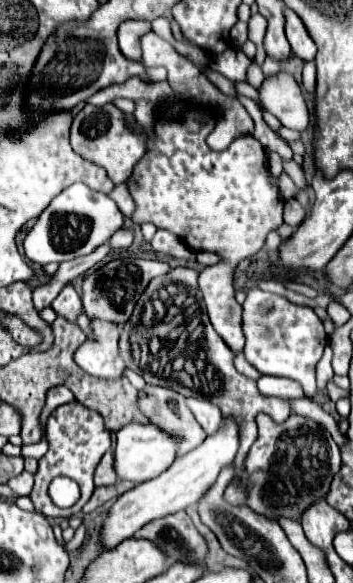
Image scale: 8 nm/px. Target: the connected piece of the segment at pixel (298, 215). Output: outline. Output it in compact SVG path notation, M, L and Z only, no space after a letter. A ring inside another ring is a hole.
M296 198L285 201L283 219L284 223L297 227L304 220L306 210L299 204Z

